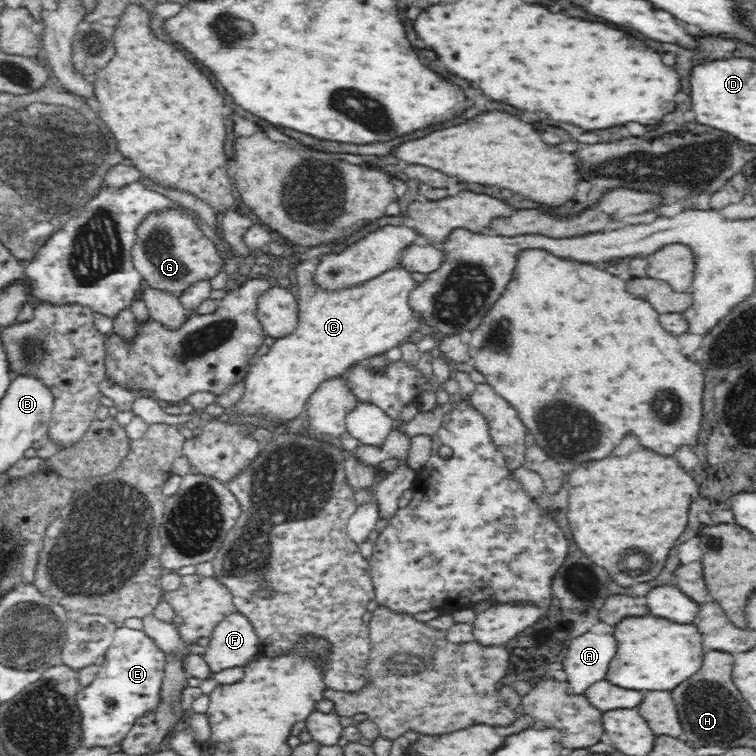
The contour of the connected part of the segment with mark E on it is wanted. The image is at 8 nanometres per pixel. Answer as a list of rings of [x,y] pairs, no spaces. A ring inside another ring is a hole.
[[[122,626],[114,631],[112,644],[99,666],[98,678],[78,692],[77,703],[84,725],[84,746],[112,746],[120,743],[142,713],[153,709],[158,702],[159,690],[166,664],[166,653],[141,629]],[[106,699],[114,700],[108,706]]]

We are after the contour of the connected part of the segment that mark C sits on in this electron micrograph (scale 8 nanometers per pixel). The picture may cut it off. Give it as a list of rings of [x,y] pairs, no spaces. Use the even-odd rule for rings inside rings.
[[[401,258],[390,268],[372,278],[339,289],[322,287],[322,284],[318,283],[316,263],[316,260],[308,259],[296,268],[298,329],[285,338],[277,339],[263,356],[252,359],[248,368],[246,392],[242,400],[229,410],[237,414],[264,414],[283,422],[292,420],[305,408],[310,395],[320,389],[322,384],[339,378],[350,368],[350,365],[356,364],[356,361],[376,355],[381,356],[398,344],[417,339],[424,332],[429,331],[428,325],[411,305],[413,292],[420,288],[421,282],[414,278],[414,271]]]

